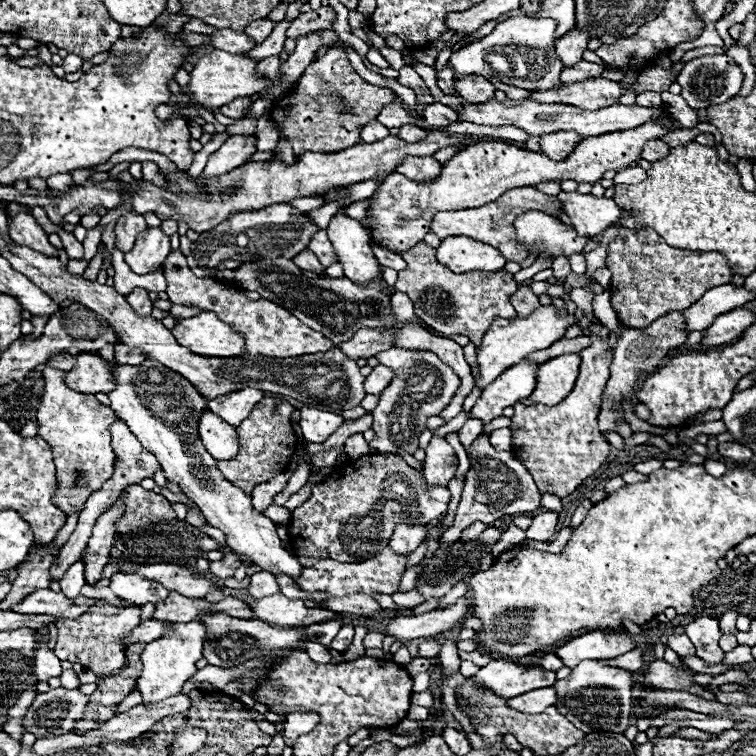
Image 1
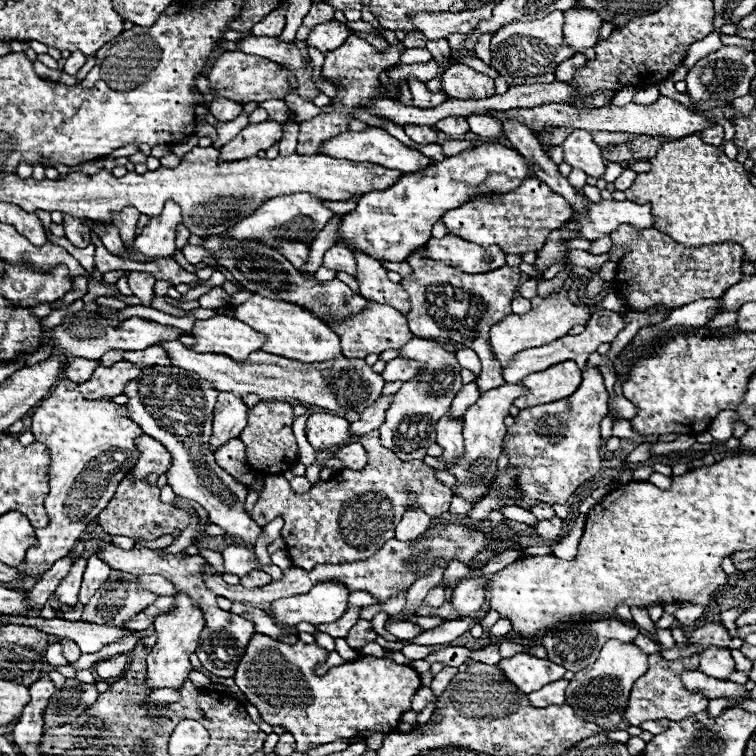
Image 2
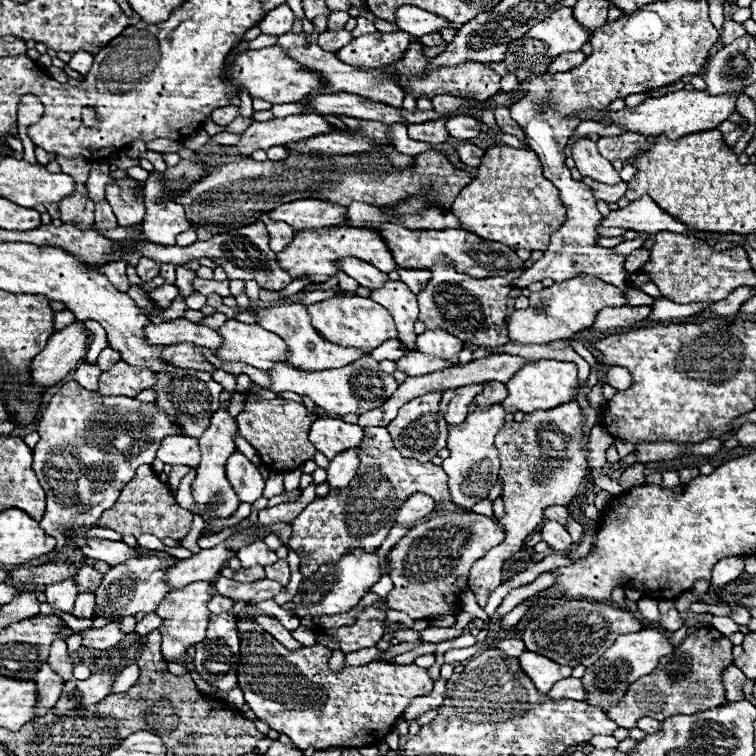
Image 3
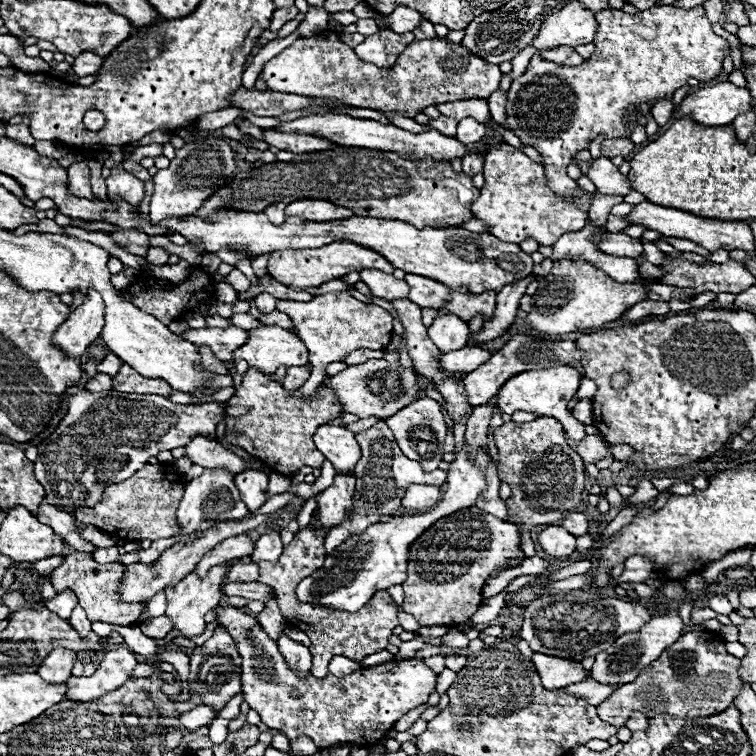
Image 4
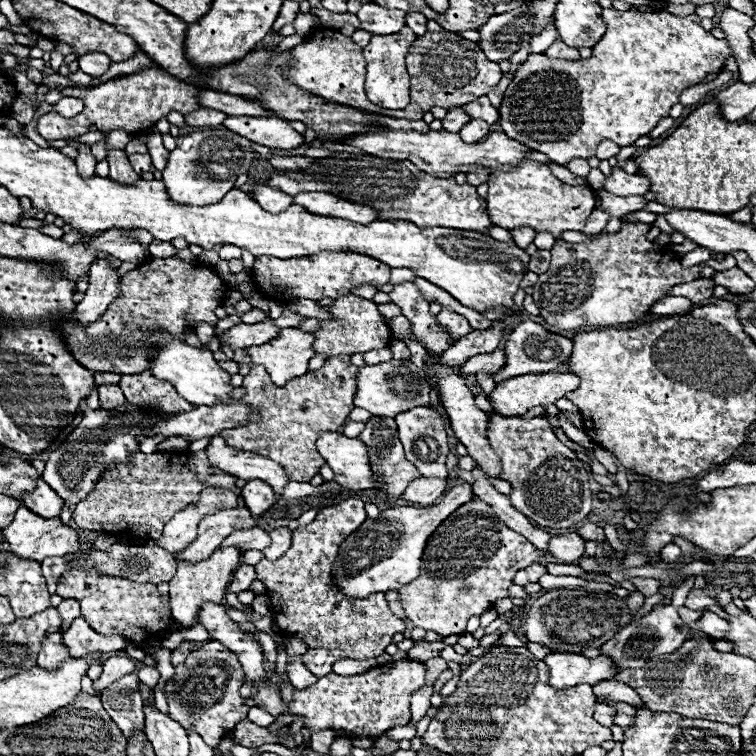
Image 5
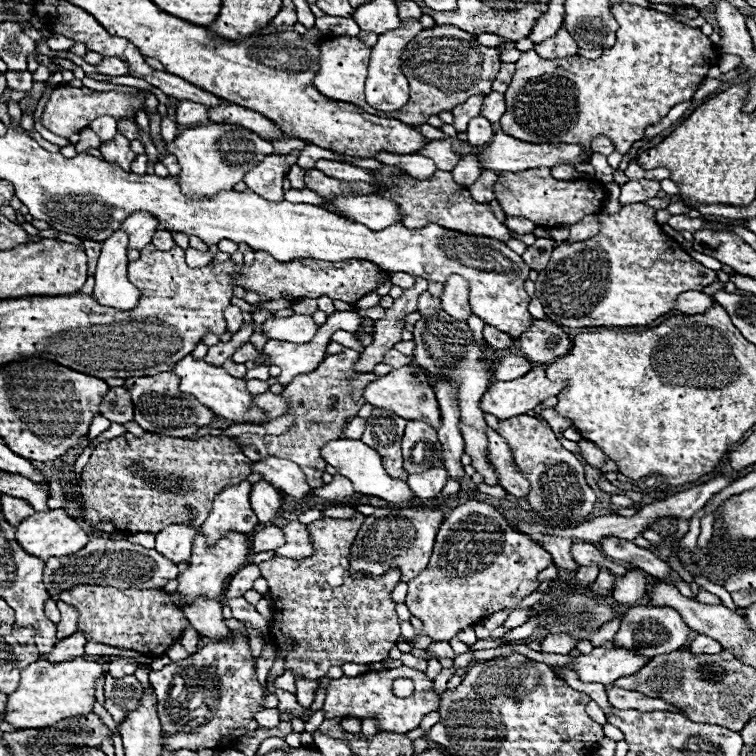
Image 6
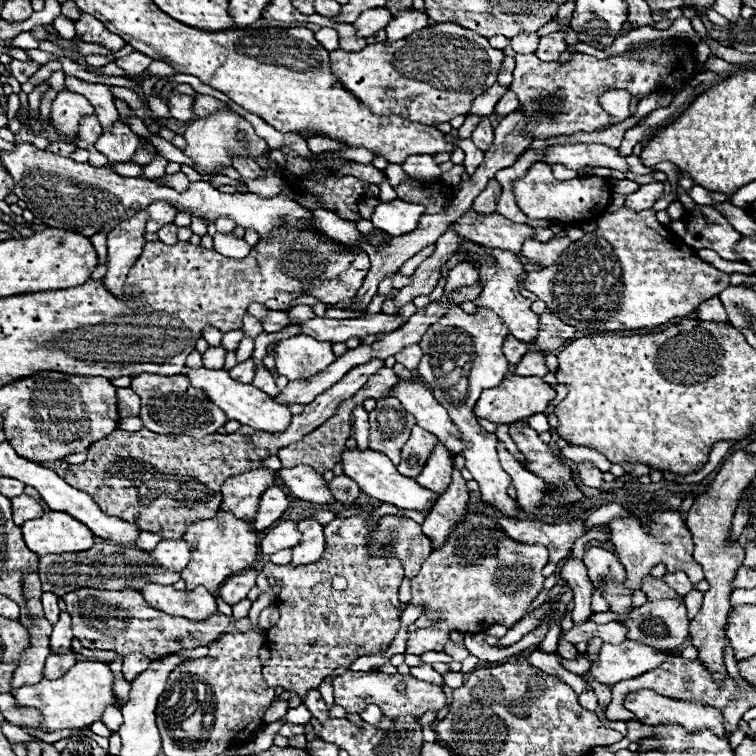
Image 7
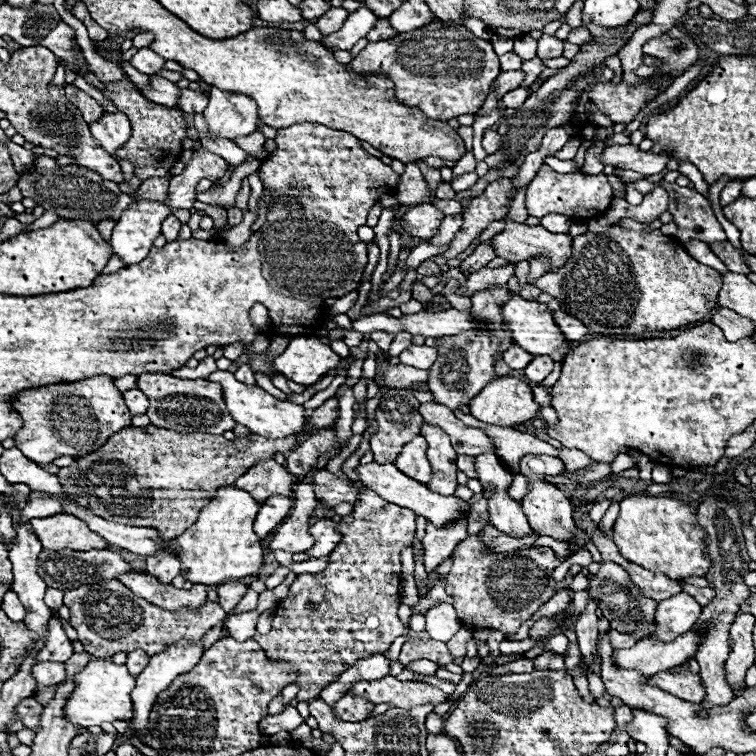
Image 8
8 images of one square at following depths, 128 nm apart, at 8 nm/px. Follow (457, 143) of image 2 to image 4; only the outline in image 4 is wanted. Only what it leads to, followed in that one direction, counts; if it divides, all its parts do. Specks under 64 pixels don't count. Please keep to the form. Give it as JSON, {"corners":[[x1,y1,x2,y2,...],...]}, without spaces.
{"corners":[[468,154,468,156,462,158,462,170,468,176,480,174,482,172,482,166,484,166,484,156,480,156,480,154]]}

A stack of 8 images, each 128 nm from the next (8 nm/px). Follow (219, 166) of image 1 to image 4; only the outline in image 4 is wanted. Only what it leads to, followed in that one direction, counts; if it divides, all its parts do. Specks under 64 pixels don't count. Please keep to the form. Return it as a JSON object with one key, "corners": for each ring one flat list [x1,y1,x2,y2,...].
{"corners":[[324,114,324,116,304,116,304,118,296,118,290,122,280,122,276,128,280,128,280,132,304,132,304,134,312,134,312,136,324,136,340,146,356,146,356,148,376,148,382,152,398,152,402,156,412,156,412,158,426,158,432,156,434,160,452,160,456,156,464,156,470,150,464,148,464,144,460,144,460,140,444,136,436,130,428,130,428,132,420,132,420,134,412,134,406,130,400,130,392,124,382,124,376,120,362,120,362,118,352,118,346,114]]}

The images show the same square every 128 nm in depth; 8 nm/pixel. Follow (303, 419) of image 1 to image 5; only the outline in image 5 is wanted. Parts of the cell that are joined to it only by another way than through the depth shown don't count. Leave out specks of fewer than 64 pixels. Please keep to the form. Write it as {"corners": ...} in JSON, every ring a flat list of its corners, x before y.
{"corners":[[322,432,316,440,318,452,336,474,336,482,348,490,366,490,378,484,372,482,368,450,358,438,346,438,340,432]]}

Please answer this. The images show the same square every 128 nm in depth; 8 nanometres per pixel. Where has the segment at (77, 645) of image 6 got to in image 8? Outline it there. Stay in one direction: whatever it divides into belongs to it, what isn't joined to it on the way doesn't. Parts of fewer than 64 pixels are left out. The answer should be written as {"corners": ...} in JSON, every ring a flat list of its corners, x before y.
{"corners":[[38,662,32,668,32,674,38,682,38,688,44,688,44,686,62,682,66,678,66,668,64,668,64,662]]}

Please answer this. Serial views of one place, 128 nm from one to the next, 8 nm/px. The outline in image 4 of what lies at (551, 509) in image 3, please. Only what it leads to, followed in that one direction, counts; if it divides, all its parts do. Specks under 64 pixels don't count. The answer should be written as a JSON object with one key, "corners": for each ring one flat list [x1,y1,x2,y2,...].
{"corners":[[568,512,564,518,562,518,562,526,572,532,574,536,582,536,588,532,588,520,582,512]]}

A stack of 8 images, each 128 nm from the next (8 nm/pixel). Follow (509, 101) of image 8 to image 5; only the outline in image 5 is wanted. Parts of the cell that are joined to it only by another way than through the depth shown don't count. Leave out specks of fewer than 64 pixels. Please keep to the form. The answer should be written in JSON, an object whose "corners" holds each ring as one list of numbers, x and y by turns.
{"corners":[[480,96,480,98,476,99,476,102,464,104,462,108,464,108,464,112,466,112,470,118,482,118,482,120,486,120,488,124,494,124,494,122,498,120,498,112,496,112,496,108,490,104,487,96]]}

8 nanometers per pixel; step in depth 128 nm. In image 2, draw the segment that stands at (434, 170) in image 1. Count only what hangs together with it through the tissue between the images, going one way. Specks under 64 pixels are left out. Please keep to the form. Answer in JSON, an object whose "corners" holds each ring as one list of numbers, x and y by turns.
{"corners":[[368,128,364,132,344,132,340,136,334,136,332,140,326,140,322,144,320,152,328,154,328,156,344,156,344,158,356,160,356,162,376,162,376,164,382,164,386,168,400,170,404,174,426,170,432,164,432,160,428,156,404,146,400,140,396,140,386,130,380,130,380,128]]}

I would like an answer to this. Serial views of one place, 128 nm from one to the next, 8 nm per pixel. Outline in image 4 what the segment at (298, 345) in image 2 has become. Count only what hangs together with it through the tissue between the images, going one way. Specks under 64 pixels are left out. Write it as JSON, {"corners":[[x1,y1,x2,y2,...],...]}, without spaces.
{"corners":[[358,348,356,352,350,352,348,356,344,356,346,366,356,366,362,364,364,360,372,360,372,358,384,358,384,352,370,352,366,348]]}

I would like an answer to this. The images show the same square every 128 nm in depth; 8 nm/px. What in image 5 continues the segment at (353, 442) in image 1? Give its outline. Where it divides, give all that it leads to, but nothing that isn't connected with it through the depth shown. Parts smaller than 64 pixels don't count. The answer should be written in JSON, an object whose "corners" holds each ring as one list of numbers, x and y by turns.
{"corners":[[346,498,334,506,320,508,310,524,294,530,292,546,280,560,270,562,264,558,256,566,258,580,266,584,274,614,278,616,278,628,308,644,310,650,304,654,304,664,318,678,326,676,336,660,378,658,392,644,392,636,406,630,404,622,392,614,384,592,376,592,364,600,348,600,332,586,330,570,338,546,364,520,364,502,358,498]]}

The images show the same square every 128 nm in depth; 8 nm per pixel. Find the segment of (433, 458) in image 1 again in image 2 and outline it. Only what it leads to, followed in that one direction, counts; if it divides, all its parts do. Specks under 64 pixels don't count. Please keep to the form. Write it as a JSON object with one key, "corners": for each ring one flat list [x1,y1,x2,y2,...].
{"corners":[[446,414,444,418,438,420,438,424,436,424,436,444,444,450,442,456,438,456,440,462,444,462,448,466,450,462,460,460,460,456,464,452,460,418,452,420,450,414]]}

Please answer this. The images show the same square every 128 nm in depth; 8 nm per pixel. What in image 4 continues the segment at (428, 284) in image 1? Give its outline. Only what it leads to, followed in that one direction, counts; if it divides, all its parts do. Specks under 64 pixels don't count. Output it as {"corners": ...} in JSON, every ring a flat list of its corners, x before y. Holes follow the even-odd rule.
{"corners":[[466,286,450,288,450,302,446,302,444,308,436,310,436,316,454,314,460,316,460,320,470,322,476,316,482,316,484,322,492,320,496,310,496,292,482,292,482,294,470,294],[492,404,474,406,474,412,468,418,468,428,466,428,466,436,468,436,466,440,468,440,470,446,484,446,488,450,486,432,488,432,492,414,494,414,494,406]]}

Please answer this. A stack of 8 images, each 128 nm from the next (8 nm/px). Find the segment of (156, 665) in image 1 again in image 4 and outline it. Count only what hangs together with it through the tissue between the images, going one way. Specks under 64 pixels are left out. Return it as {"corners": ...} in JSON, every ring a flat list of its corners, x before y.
{"corners":[[220,564,220,566,212,568,204,578,198,578,196,574,186,574,176,586,164,588,164,594,166,594,166,600,168,600,166,616,174,622,174,630,178,630,180,634,184,634,188,638,200,636,204,632,204,628,206,628,204,614,220,602,220,596,222,596,220,584,224,582,224,578,226,578,226,566]]}

